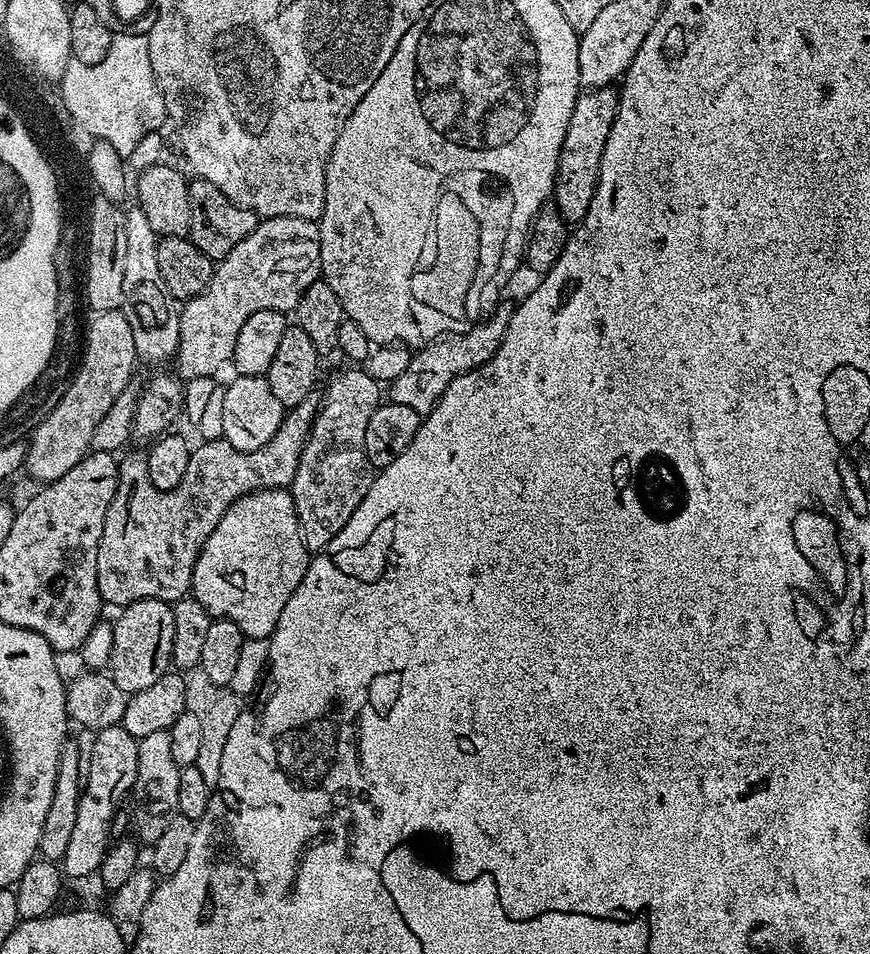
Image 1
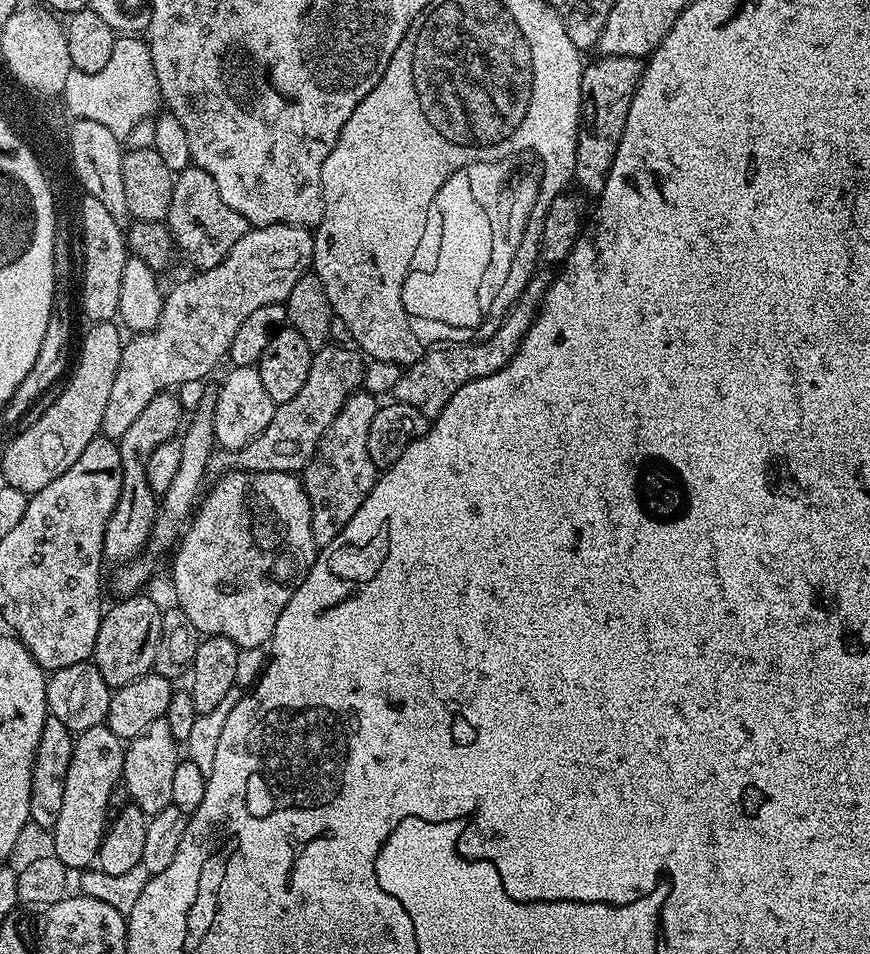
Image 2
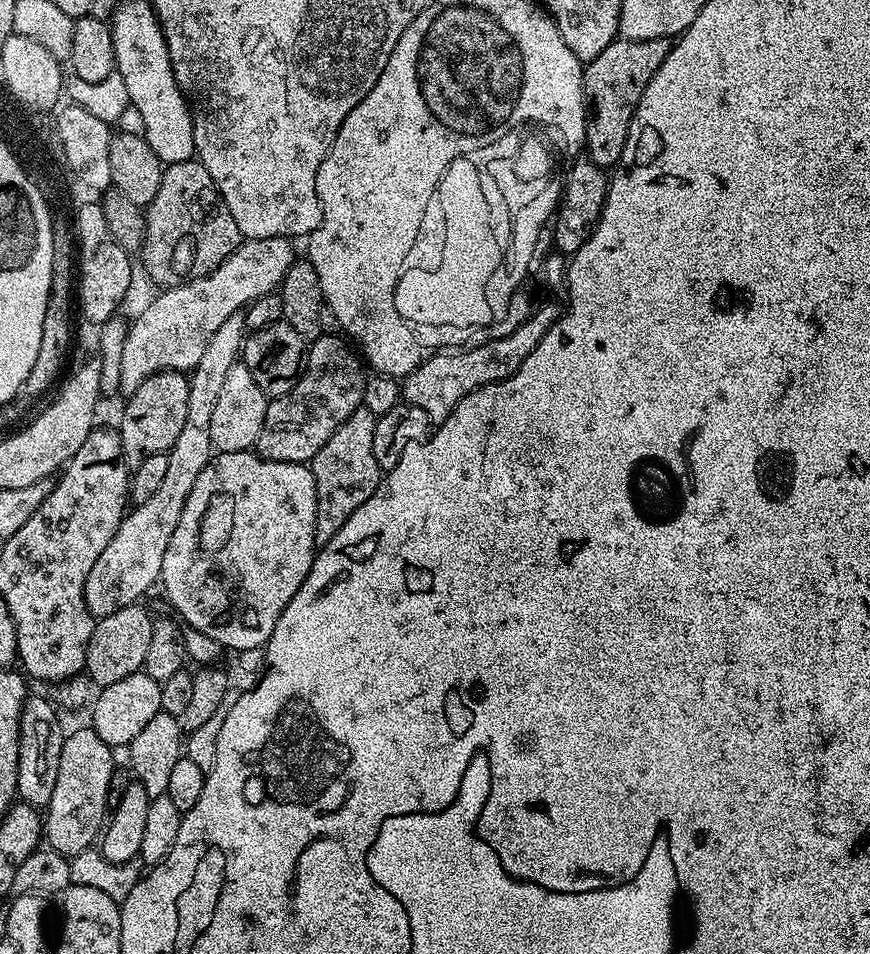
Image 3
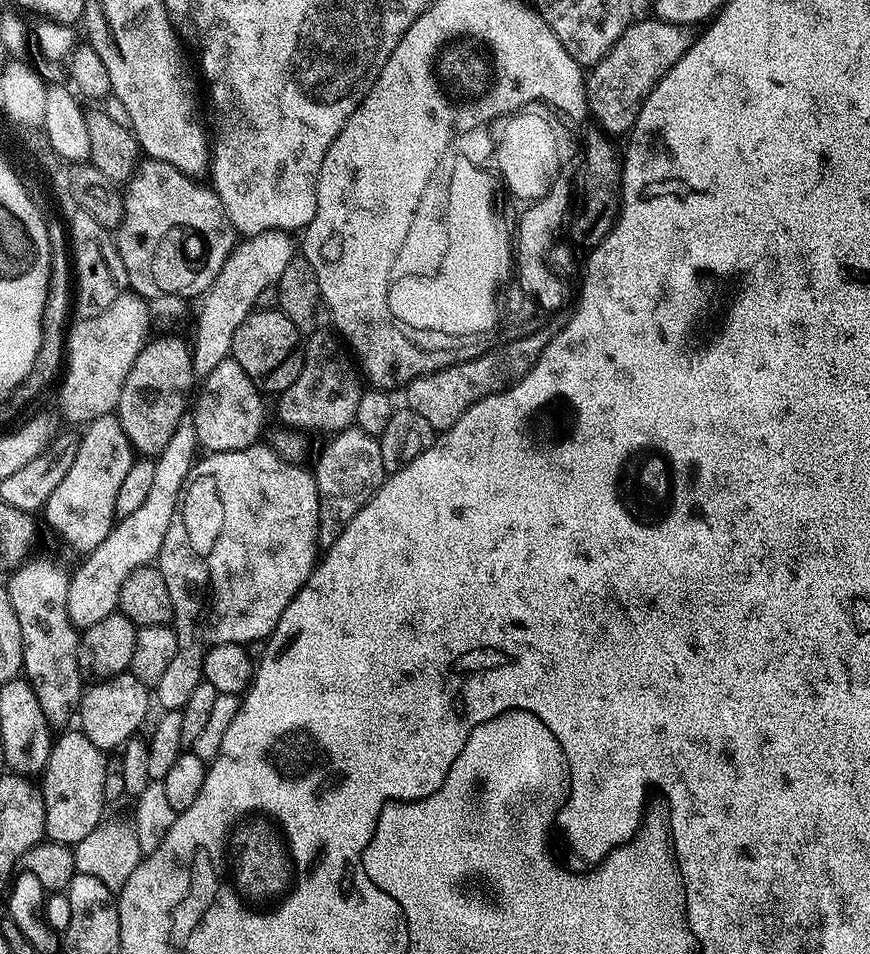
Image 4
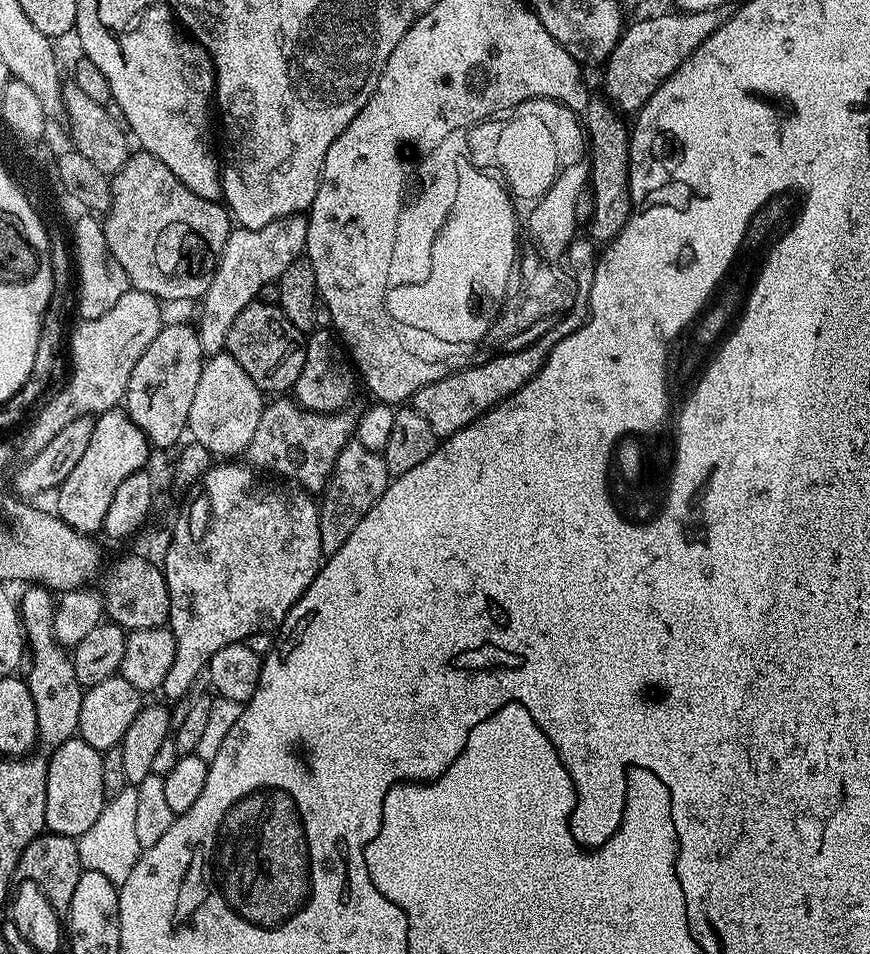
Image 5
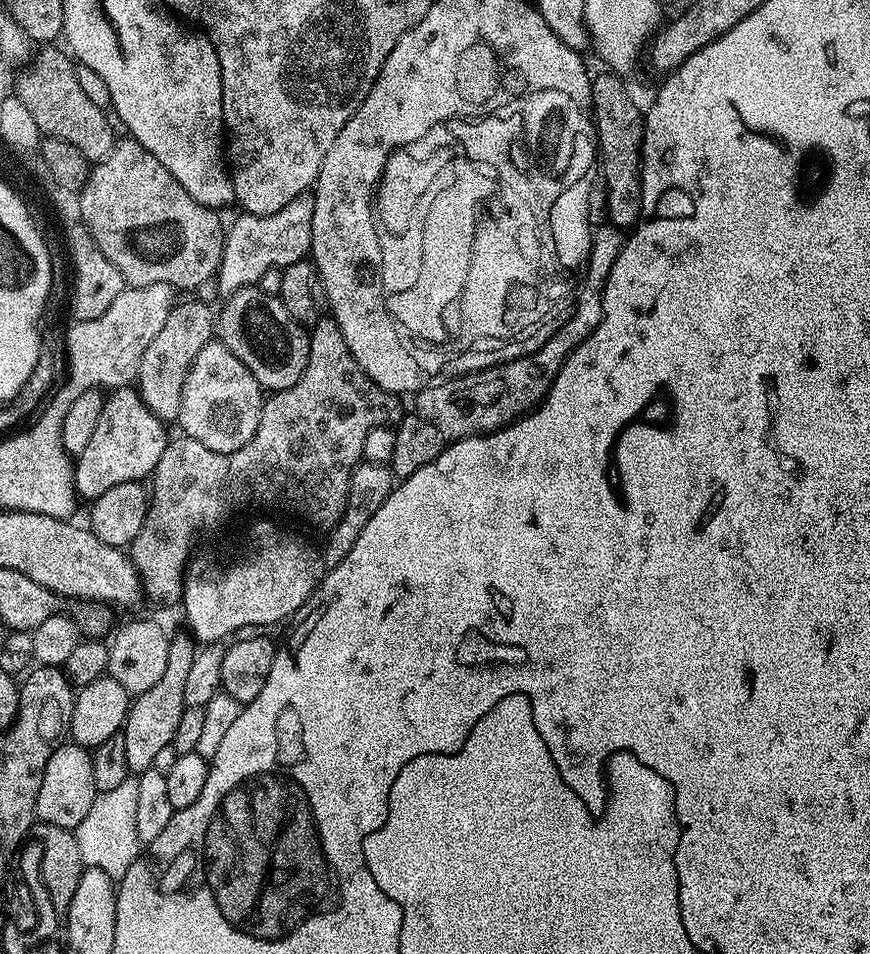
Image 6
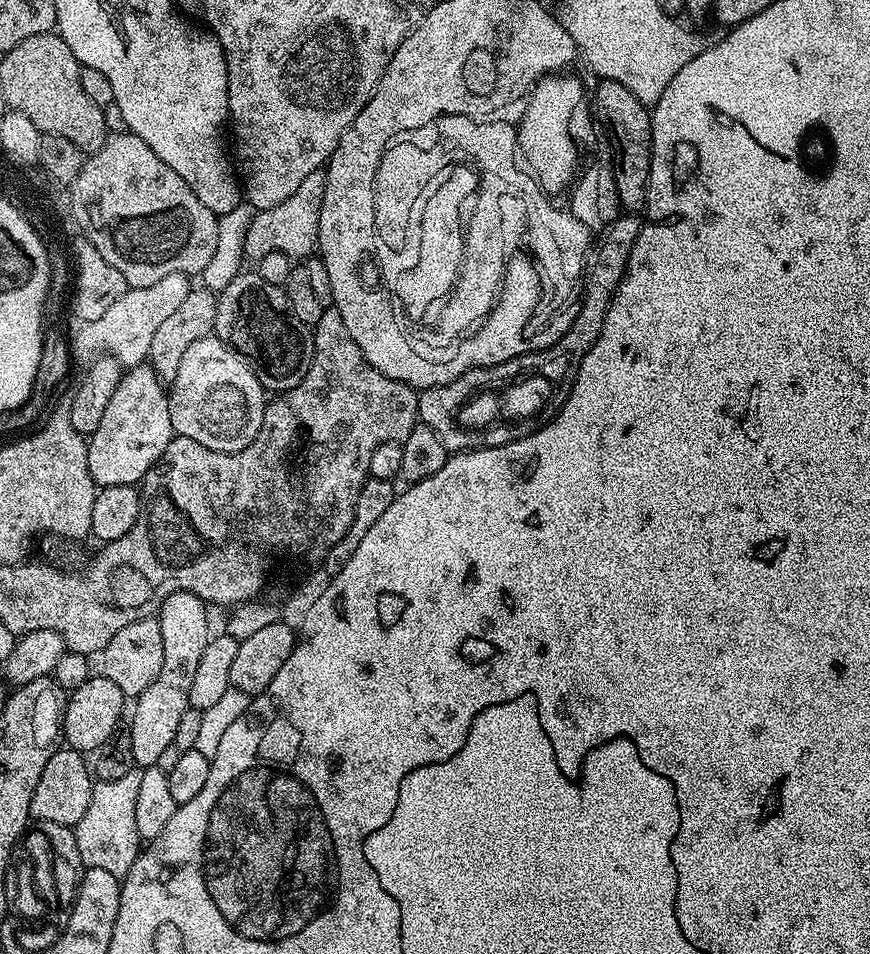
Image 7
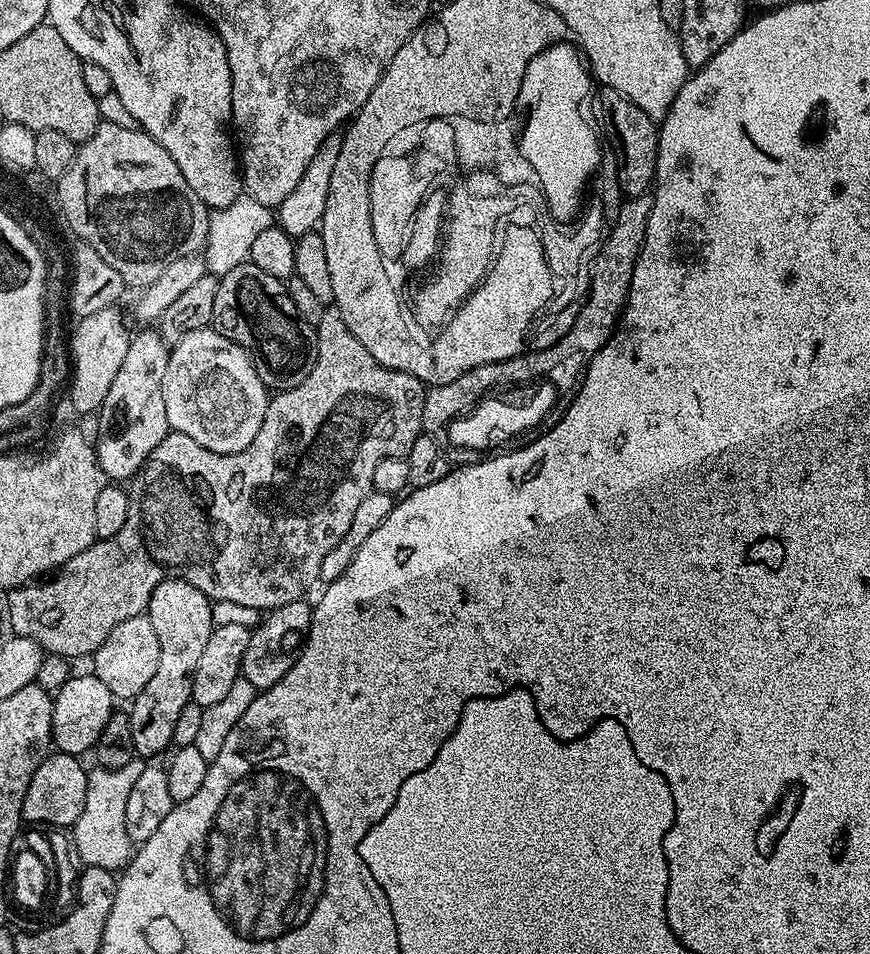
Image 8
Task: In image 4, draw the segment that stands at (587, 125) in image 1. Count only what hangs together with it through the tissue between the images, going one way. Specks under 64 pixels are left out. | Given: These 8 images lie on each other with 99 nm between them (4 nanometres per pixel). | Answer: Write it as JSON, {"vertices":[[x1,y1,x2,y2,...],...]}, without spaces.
{"vertices":[[637,19,628,25,622,38,597,64,591,65,586,76,584,92,588,95,588,110,595,127,609,137,623,137,632,131,640,106,654,86,675,66,678,58,690,50,694,32,689,25,671,24,665,20]]}

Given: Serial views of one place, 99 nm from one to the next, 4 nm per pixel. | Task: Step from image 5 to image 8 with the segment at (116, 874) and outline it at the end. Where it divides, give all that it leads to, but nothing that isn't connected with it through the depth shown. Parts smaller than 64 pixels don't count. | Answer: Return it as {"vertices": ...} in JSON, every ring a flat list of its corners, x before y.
{"vertices":[[137,758,126,762,126,766,118,770,96,766,88,772,86,802,74,825,76,852,80,855,81,865,110,870,116,874,132,859,134,845,130,834,126,834,126,802,130,799,130,789,134,782,138,782,145,766,145,761]]}

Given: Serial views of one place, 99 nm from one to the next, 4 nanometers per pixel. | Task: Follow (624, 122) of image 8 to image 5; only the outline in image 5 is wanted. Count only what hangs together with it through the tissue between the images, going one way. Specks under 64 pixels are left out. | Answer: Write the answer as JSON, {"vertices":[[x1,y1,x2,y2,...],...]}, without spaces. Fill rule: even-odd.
{"vertices":[[593,95,582,108,582,128,586,133,586,163,589,168,590,215,586,235,603,246,614,239,632,217,630,190,630,135,625,117,608,103,603,95],[600,144,604,144,604,164,600,164]]}

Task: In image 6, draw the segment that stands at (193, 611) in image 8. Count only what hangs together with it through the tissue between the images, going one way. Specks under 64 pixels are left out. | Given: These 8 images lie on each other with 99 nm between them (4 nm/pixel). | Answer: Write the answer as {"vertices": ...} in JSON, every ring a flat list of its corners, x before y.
{"vertices":[[183,635,171,637,166,654,166,670,162,674,162,679,129,703,128,716,124,719,122,731,126,742,126,762,133,773,139,774,153,767,157,763,156,759,164,751,169,751,174,730,184,713,183,694,186,689,186,678,189,677,190,666,194,663,198,648,191,635]]}

